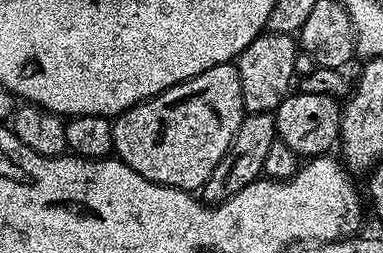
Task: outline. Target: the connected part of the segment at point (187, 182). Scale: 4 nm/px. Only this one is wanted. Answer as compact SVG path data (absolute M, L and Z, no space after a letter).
M223 62L115 115L112 149L115 157L146 180L196 192L210 180L218 160L233 149L232 141L245 113L238 68L232 62Z

